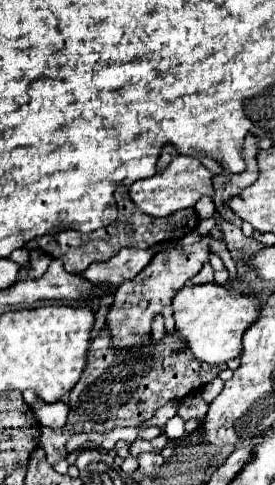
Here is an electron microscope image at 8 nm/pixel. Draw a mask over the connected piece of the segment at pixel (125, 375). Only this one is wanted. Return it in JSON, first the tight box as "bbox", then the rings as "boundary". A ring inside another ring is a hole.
{"bbox":[62,331,226,435],"boundary":[[[102,331],[92,341],[92,351],[88,351],[88,367],[68,395],[70,415],[62,429],[64,435],[76,433],[102,433],[116,427],[136,427],[148,421],[152,413],[168,401],[180,401],[194,389],[210,383],[226,365],[184,365],[180,351],[186,349],[186,339],[182,335],[168,335],[162,341],[150,339],[148,345],[132,349],[114,349],[108,331]]]}

